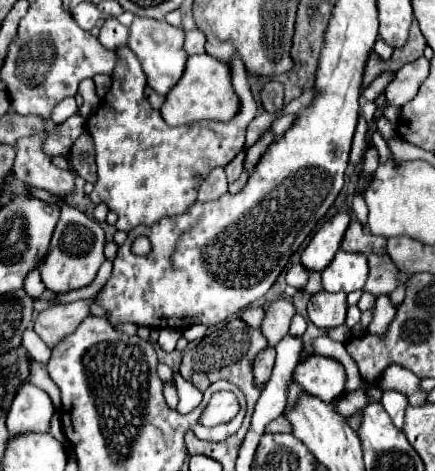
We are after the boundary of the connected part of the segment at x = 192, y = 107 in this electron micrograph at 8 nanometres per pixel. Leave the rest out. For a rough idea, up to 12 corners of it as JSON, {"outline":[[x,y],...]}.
{"outline":[[189,56],[161,116],[169,126],[239,112],[229,64]]}

